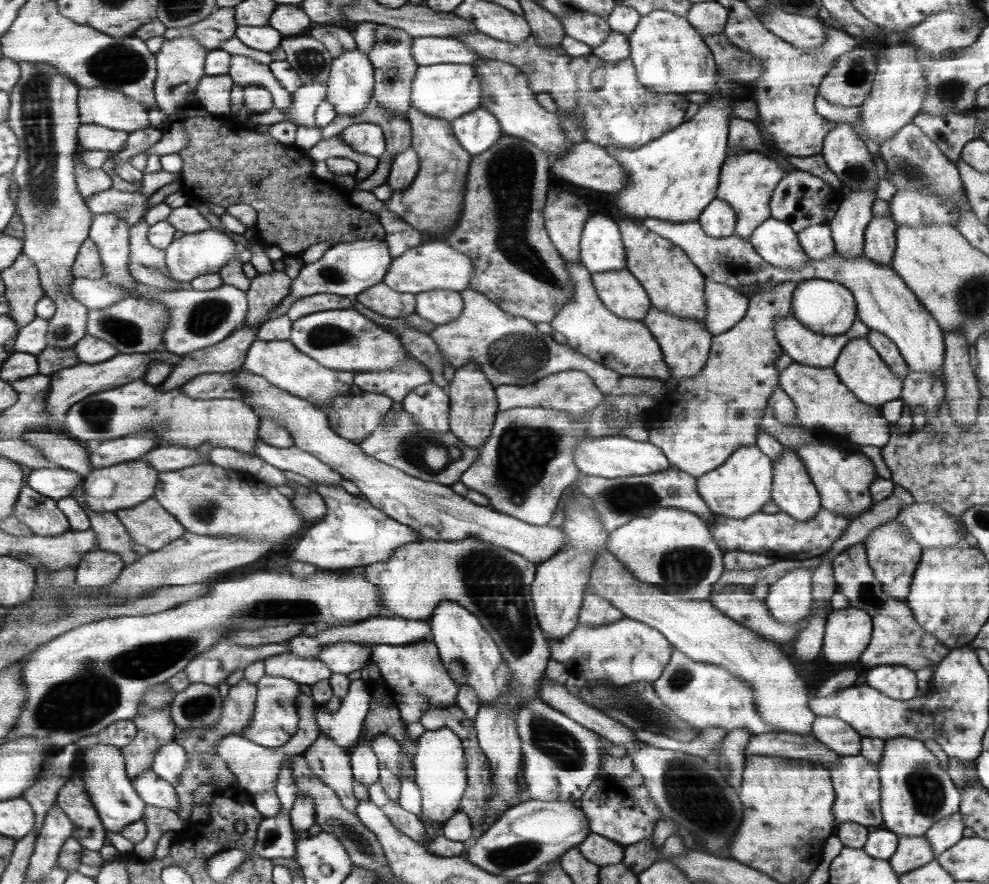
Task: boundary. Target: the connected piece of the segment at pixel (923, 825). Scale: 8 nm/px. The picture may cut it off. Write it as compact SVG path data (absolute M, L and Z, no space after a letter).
M897 736L884 741L882 759L876 762L880 780L882 827L898 836L926 836L934 824L960 810L962 794L940 768L936 756L920 740Z

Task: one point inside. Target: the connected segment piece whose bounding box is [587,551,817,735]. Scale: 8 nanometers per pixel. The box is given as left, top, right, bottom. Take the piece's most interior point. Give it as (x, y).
(698, 628)

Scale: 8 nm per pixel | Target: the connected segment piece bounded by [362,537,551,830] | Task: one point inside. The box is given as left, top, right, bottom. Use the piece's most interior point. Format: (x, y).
(495, 583)

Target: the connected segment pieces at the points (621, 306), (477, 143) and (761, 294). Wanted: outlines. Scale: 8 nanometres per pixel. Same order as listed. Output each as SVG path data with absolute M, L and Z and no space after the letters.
M626 268L592 274L598 297L618 317L641 321L651 311L648 291Z
M482 106L452 120L451 124L461 147L472 156L489 150L500 139L500 121L493 112Z
M786 281L768 291L758 291L752 295L749 298L746 316L727 332L713 336L712 349L702 372L690 379L680 379L677 382L675 391L678 392L678 397L662 405L661 420L649 423L648 437L652 444L658 445L665 452L671 466L699 477L724 464L737 448L757 443L757 436L760 434L758 421L764 416L768 400L779 384L780 372L776 370L774 361L784 353L774 337L775 318L793 316L792 296L797 286L798 283Z

